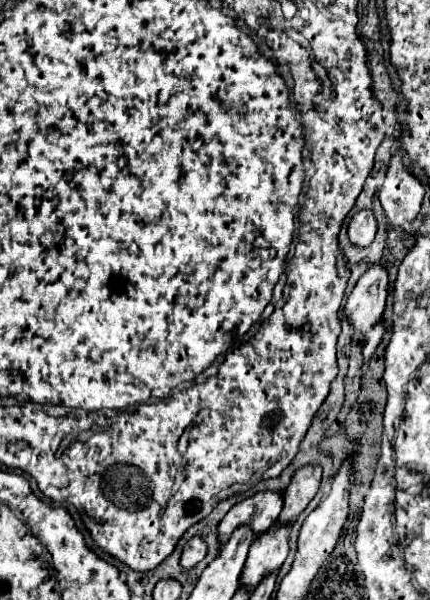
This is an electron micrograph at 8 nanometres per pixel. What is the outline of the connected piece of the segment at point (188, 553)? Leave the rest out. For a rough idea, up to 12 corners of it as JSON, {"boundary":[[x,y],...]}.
{"boundary":[[199,537],[185,545],[181,567],[193,567],[207,553],[205,543]]}

